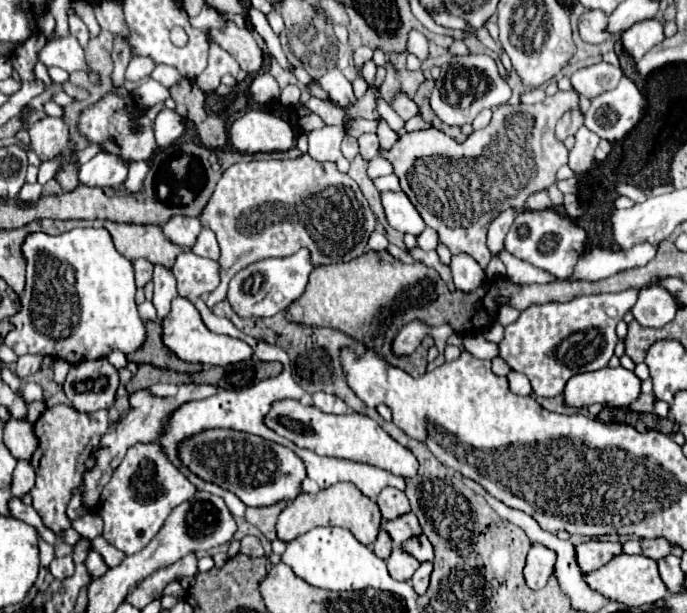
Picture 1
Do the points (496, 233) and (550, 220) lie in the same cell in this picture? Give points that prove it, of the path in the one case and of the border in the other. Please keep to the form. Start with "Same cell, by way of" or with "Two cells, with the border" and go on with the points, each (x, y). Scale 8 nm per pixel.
Two cells, with the border (505, 248), (505, 236), (508, 234), (510, 227), (514, 224), (516, 217), (518, 215), (523, 214), (523, 212)

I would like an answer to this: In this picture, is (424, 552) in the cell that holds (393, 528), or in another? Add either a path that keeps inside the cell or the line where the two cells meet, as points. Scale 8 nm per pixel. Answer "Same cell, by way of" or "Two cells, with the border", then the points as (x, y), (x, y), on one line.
Two cells, with the border (401, 546), (401, 544), (404, 543), (405, 540), (409, 539), (409, 536), (416, 536), (419, 532), (422, 532)

